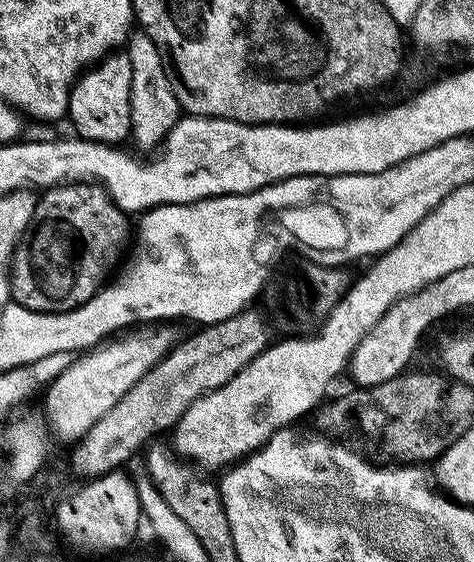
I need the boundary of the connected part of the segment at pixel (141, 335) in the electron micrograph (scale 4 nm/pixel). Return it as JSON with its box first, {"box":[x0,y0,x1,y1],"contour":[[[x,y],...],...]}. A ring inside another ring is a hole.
{"box":[44,327,174,439],"contour":[[[156,327],[153,333],[148,331],[136,331],[133,337],[128,337],[125,341],[116,342],[116,339],[109,340],[107,344],[99,350],[101,365],[96,361],[76,361],[73,360],[69,368],[60,374],[50,385],[48,394],[44,397],[44,417],[48,420],[48,425],[52,428],[52,433],[56,437],[72,437],[79,439],[90,431],[93,418],[79,417],[76,413],[68,413],[68,409],[88,409],[93,405],[96,411],[103,410],[112,405],[142,375],[153,369],[158,362],[165,357],[174,344],[172,333],[168,327]],[[100,369],[108,373],[109,381],[104,381],[100,374]]]}

